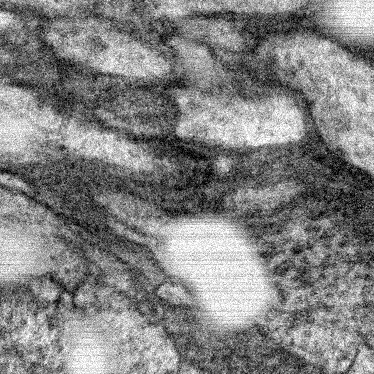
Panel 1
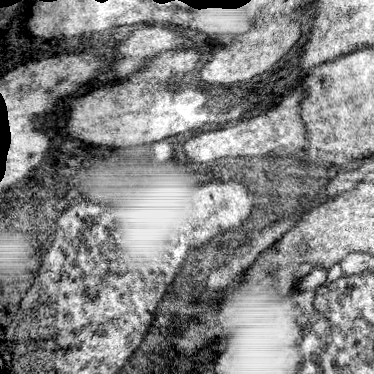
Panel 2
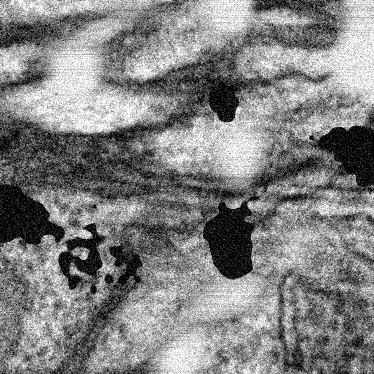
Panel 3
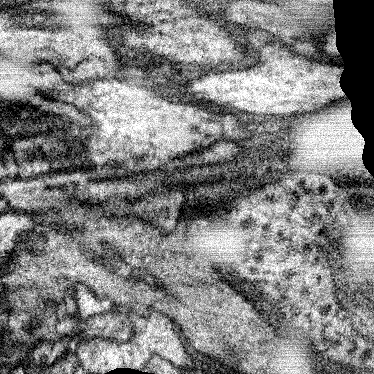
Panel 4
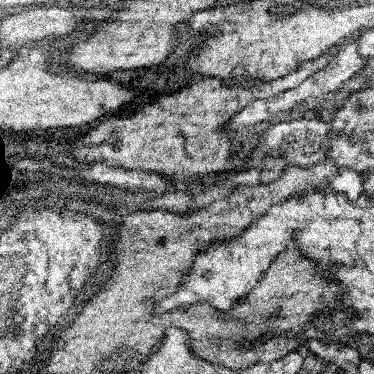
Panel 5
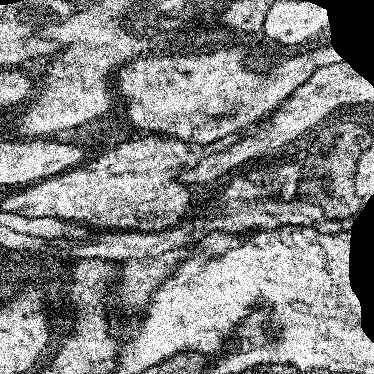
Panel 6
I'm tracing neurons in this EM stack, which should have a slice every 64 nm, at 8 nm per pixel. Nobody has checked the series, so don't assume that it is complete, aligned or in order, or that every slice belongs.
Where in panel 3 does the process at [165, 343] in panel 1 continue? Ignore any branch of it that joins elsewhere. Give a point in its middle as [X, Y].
[247, 354]

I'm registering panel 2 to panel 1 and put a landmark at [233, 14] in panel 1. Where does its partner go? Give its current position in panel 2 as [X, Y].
[145, 20]

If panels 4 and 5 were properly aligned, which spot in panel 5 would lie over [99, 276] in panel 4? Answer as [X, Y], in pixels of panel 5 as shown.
[264, 275]

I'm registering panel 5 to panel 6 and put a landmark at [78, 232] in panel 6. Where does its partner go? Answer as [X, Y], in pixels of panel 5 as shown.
[114, 187]

